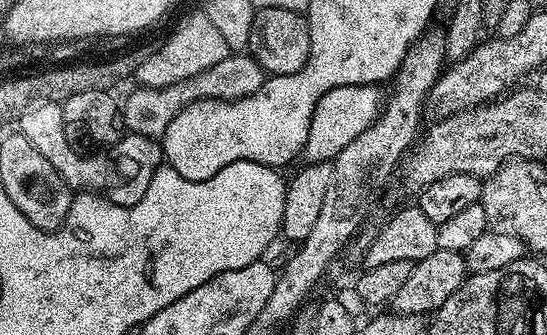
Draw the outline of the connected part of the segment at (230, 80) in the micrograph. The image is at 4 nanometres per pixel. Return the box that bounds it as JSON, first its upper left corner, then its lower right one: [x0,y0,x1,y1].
[122,52,266,139]

